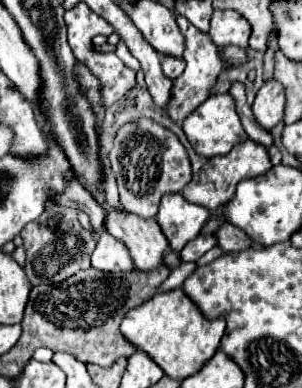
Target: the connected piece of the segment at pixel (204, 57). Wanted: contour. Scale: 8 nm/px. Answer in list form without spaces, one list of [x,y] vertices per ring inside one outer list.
[[[177,17],[177,25],[185,37],[185,51],[183,59],[187,61],[187,69],[183,71],[181,77],[177,77],[173,81],[175,93],[171,93],[171,105],[167,105],[165,113],[175,121],[175,123],[183,123],[183,119],[187,115],[191,115],[209,95],[211,95],[211,87],[215,85],[217,75],[223,70],[223,60],[219,56],[217,47],[209,41],[207,33],[201,33],[199,29],[195,29],[185,17]]]

